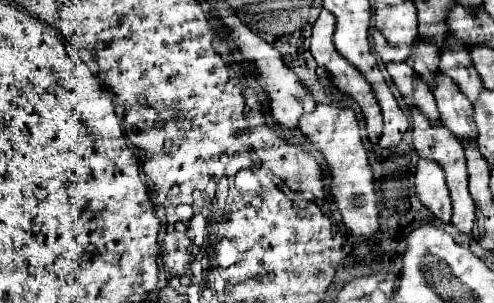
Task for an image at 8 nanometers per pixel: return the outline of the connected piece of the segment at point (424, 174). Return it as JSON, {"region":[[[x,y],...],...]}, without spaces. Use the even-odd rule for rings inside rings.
{"region":[[[420,159],[416,165],[416,195],[442,223],[450,223],[452,201],[444,171],[438,163],[432,163],[432,159]]]}

